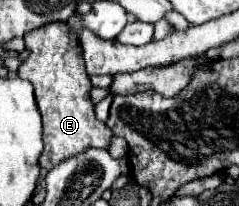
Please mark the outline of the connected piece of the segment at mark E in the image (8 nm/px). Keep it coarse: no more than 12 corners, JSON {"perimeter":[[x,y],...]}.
{"perimeter":[[26,32],[18,76],[42,114],[50,170],[112,132],[94,114],[78,36]]}

